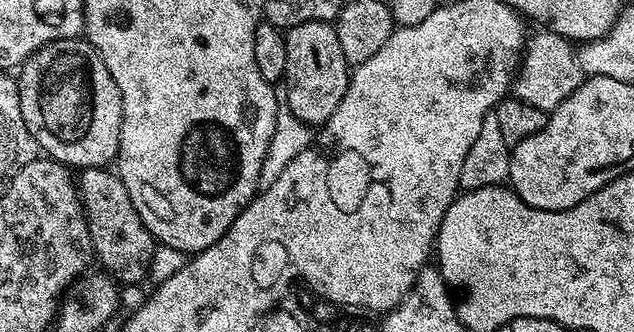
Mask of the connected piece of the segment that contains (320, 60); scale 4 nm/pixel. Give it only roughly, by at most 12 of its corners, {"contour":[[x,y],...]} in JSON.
{"contour":[[332,21],[284,31],[284,101],[320,128],[351,63]]}

